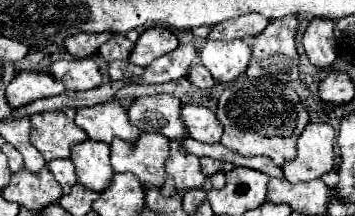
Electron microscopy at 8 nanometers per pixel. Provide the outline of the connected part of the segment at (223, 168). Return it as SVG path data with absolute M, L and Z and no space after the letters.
M201 158L201 172L203 172L207 178L211 178L215 172L227 172L227 170L231 170L231 168L233 168L231 164L223 164L223 162L211 160L211 158Z

